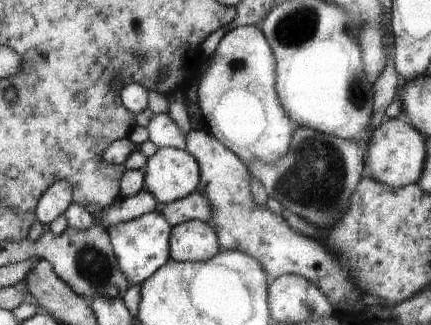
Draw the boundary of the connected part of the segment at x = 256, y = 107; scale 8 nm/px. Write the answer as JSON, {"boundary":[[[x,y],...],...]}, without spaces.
{"boundary":[[[240,26],[220,40],[209,63],[199,73],[198,102],[204,124],[226,148],[242,161],[259,159],[277,163],[289,152],[292,134],[298,125],[280,105],[276,90],[276,58],[258,26]]]}

